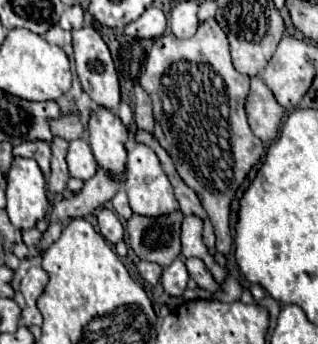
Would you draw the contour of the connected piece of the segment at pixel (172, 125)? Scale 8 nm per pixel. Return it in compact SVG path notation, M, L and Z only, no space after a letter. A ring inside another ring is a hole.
M206 19L190 39L178 39L172 33L158 37L138 81L152 97L154 119L164 133L164 149L184 183L196 191L214 225L216 251L228 255L232 197L264 155L264 145L250 131L244 113L250 79L234 69L226 33L216 19Z

